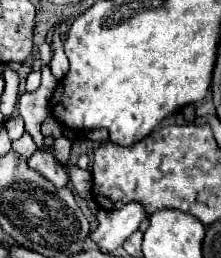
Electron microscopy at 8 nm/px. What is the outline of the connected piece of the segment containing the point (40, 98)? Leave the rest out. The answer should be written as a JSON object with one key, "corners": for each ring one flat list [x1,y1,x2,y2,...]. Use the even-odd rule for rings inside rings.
{"corners":[[40,44,38,52,42,56,42,60,46,62,46,66,42,68,42,84,36,92,30,92,28,96,20,96,18,102,18,114,22,116,26,130,34,136,34,142,38,144,38,149,44,144,44,136,40,132,40,124,44,122,46,116,50,116,50,98,52,92,56,90,58,80,52,76,48,62,50,62,50,48,48,44]]}

